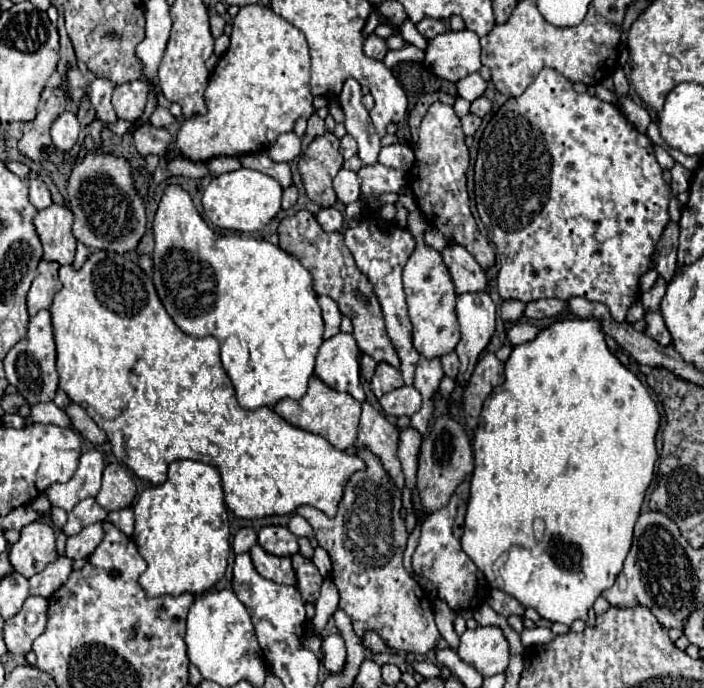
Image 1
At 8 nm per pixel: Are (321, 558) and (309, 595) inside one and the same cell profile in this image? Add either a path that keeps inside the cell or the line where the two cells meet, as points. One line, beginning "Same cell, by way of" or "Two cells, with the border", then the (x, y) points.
Two cells, with the border (312, 559), (312, 561), (315, 563), (315, 566), (317, 566), (317, 568), (320, 570), (320, 573), (324, 577)

